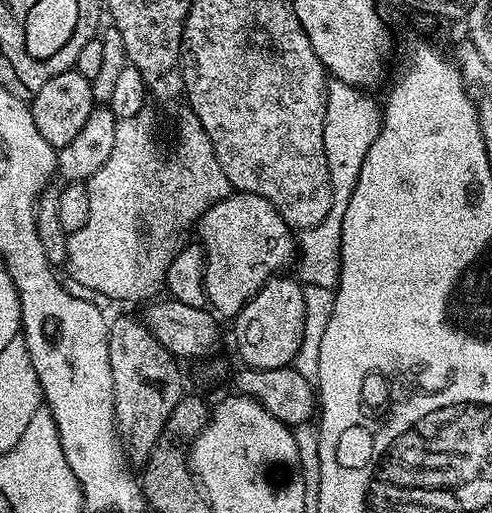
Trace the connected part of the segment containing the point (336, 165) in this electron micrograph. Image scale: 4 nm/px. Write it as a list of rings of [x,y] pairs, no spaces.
[[[330,78],[326,84],[326,111],[324,112],[324,156],[328,156],[328,176],[332,180],[332,208],[320,224],[301,231],[296,238],[297,277],[305,285],[316,285],[334,290],[338,285],[338,273],[342,270],[342,225],[344,212],[348,212],[348,200],[356,188],[360,168],[364,168],[364,156],[376,140],[382,127],[382,111],[379,103],[365,98],[365,93]]]

